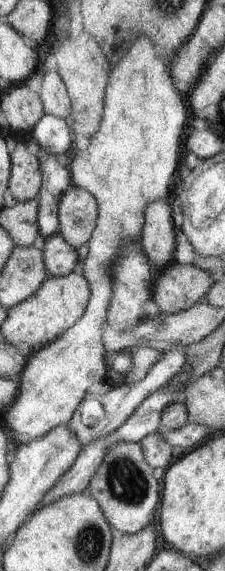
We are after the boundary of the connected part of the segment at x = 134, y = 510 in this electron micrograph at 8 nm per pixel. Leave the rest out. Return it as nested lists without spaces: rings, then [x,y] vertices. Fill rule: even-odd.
[[[140,441],[117,442],[103,456],[101,466],[94,472],[87,488],[87,494],[99,503],[107,522],[123,534],[143,530],[153,518],[157,518],[161,502],[161,476],[143,454]]]

